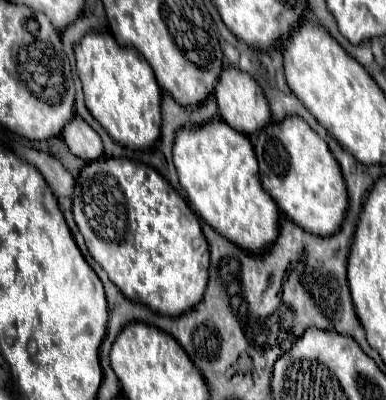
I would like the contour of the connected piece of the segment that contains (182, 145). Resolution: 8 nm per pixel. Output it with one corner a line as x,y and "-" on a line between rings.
219,117
193,129
183,127
175,137
173,163
189,205
217,233
249,253
261,253
273,243
279,229
279,207
261,187
255,151
243,133
231,129

